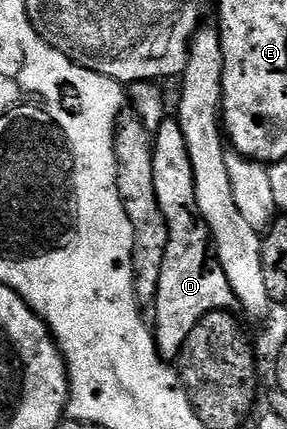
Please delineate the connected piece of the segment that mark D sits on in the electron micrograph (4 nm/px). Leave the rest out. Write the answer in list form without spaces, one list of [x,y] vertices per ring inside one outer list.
[[[178,119],[165,120],[153,132],[153,186],[157,186],[157,202],[161,206],[169,234],[165,262],[161,262],[161,282],[157,286],[157,298],[153,305],[153,335],[160,357],[175,362],[178,361],[179,351],[189,330],[197,326],[203,315],[234,309],[237,301],[229,286],[229,278],[225,278],[225,270],[213,251],[211,232],[197,210],[193,162],[189,162],[185,134],[181,134]]]

